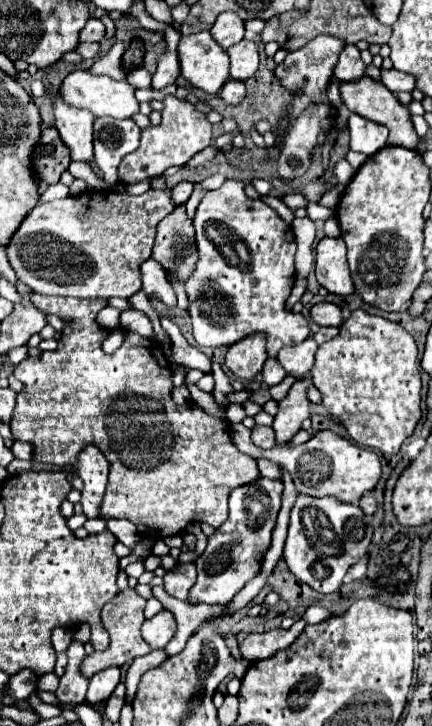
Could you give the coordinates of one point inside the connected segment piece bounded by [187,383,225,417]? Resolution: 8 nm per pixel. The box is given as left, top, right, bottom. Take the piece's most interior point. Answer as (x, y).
(204, 400)

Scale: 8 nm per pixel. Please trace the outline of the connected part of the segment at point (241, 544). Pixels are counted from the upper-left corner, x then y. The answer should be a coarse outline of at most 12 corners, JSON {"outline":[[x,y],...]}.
{"outline":[[283,483],[229,497],[191,599],[229,603],[271,547]]}

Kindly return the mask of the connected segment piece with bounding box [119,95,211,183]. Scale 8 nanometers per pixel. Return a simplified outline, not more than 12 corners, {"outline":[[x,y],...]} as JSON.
{"outline":[[163,99],[159,127],[119,165],[119,181],[161,175],[211,145],[189,101]]}

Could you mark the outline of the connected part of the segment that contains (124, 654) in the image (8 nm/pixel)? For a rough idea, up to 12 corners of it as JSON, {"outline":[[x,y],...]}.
{"outline":[[119,591],[101,611],[111,635],[83,661],[83,675],[147,655],[141,637],[145,599]]}

